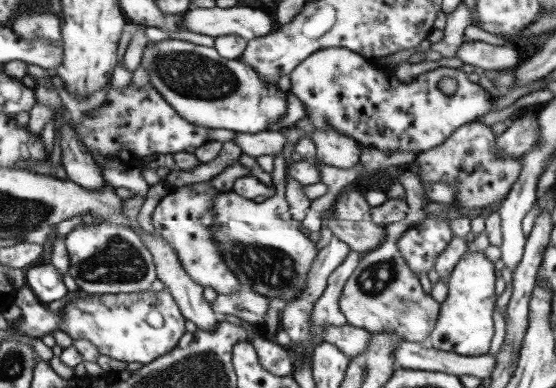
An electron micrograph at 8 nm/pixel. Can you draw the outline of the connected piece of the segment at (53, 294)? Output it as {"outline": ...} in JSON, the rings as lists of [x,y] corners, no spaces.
{"outline":[[[41,262],[26,269],[26,284],[43,304],[61,300],[68,294],[63,275],[51,263]]]}

